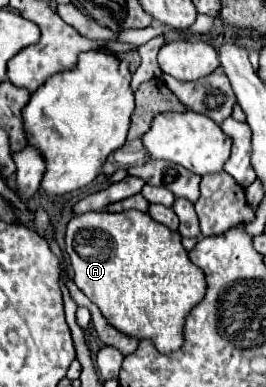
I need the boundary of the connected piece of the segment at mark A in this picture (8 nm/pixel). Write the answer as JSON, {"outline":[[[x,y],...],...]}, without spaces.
{"outline":[[[125,210],[119,214],[87,212],[69,220],[65,252],[73,268],[75,284],[93,304],[97,304],[113,328],[139,342],[151,340],[161,354],[171,354],[183,346],[187,314],[199,304],[199,300],[203,300],[207,280],[189,260],[189,252],[183,248],[179,232],[171,232],[169,226],[155,222],[141,210]]]}

